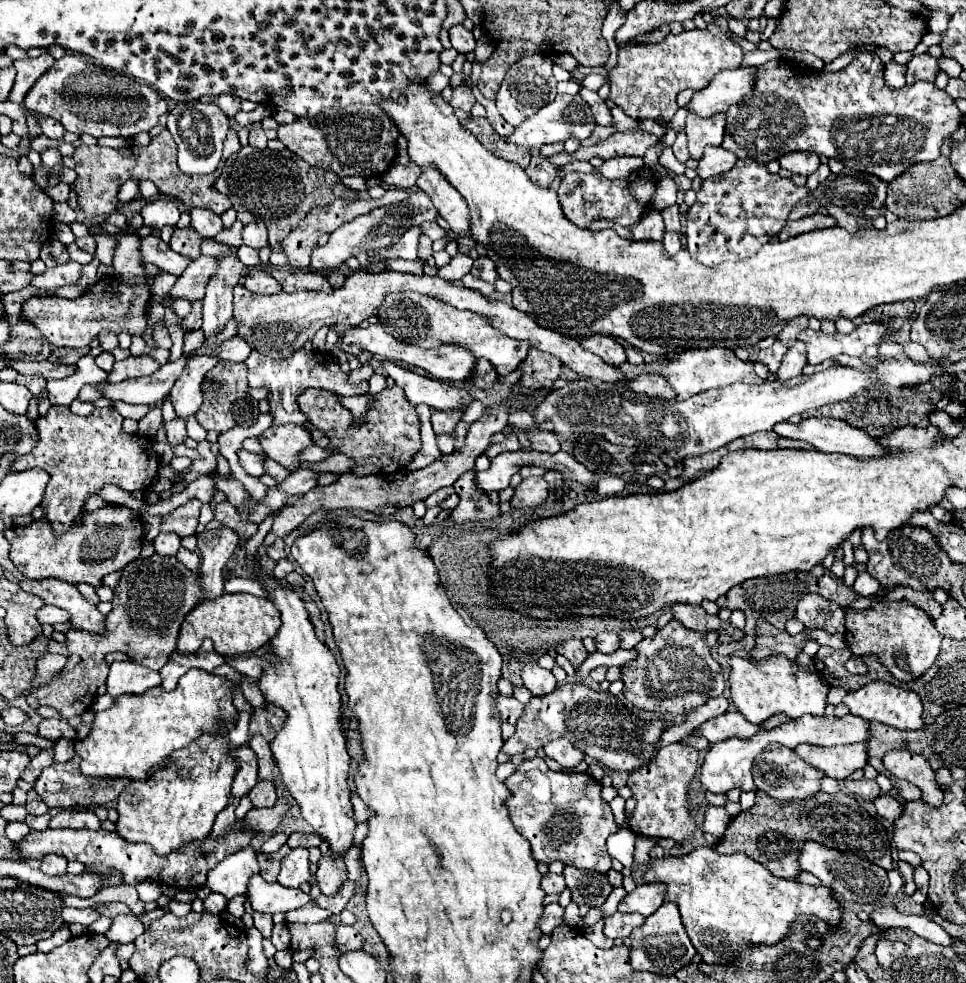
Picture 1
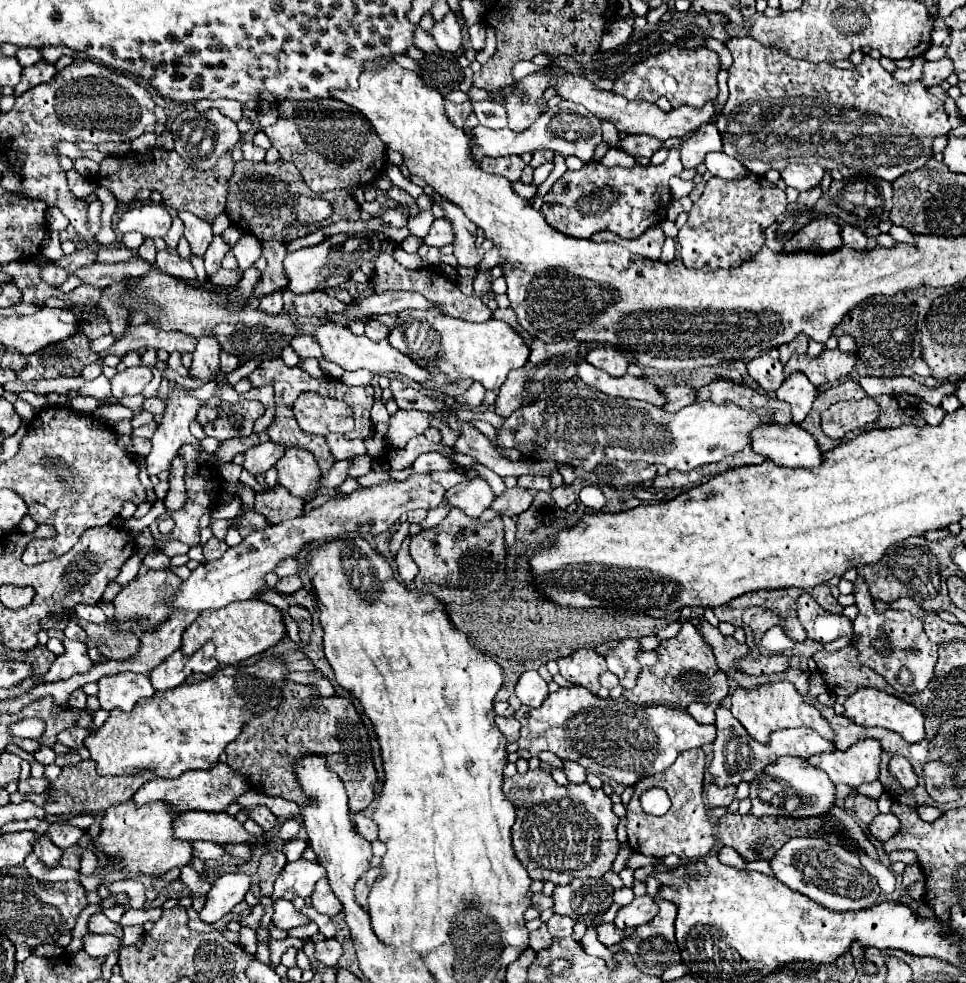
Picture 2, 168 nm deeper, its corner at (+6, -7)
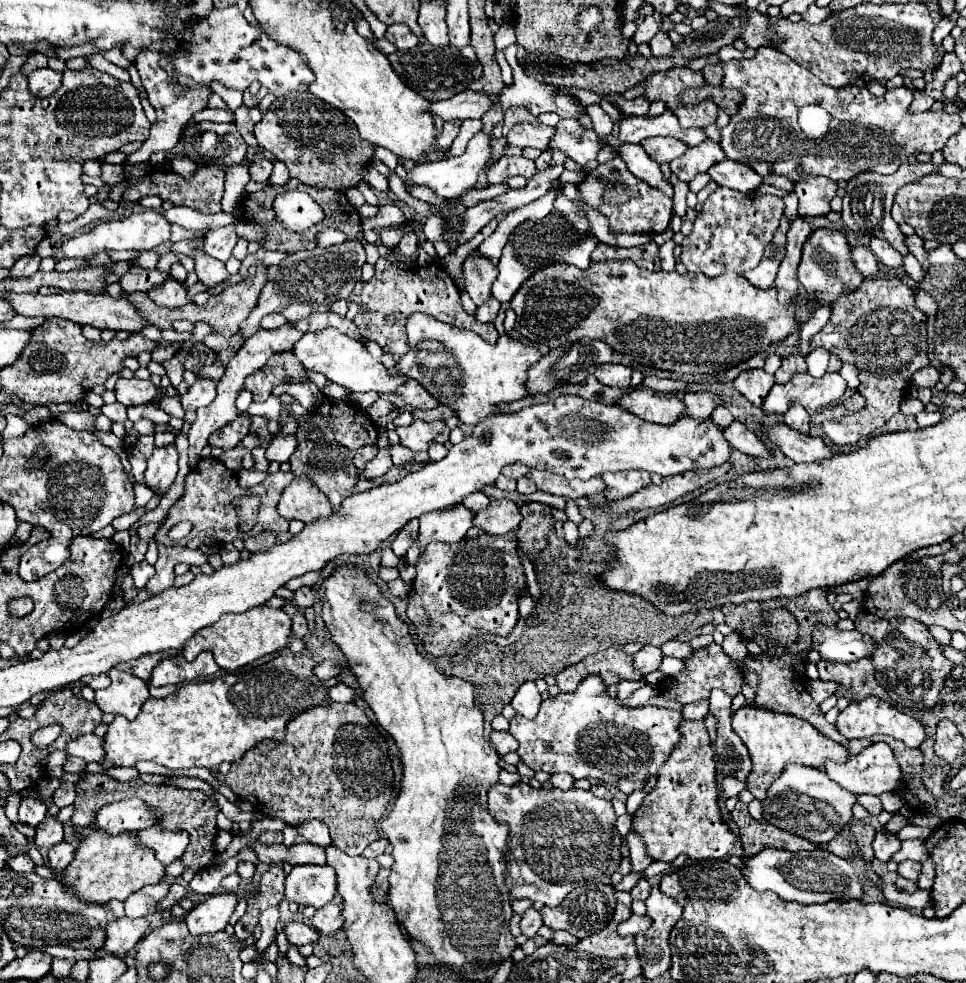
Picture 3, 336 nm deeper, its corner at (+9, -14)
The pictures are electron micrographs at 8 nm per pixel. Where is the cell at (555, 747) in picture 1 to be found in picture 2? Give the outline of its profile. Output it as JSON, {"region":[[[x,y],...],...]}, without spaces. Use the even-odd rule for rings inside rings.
{"region":[[[564,758],[562,760],[562,766],[564,766],[564,774],[568,776],[570,782],[576,782],[576,784],[578,782],[586,782],[586,770],[578,762]]]}

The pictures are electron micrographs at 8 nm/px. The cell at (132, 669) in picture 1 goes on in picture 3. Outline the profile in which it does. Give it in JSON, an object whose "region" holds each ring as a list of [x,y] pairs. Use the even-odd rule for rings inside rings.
{"region":[[[109,671],[111,685],[107,689],[95,691],[95,703],[103,713],[125,715],[135,719],[141,711],[143,701],[149,699],[147,683],[125,671]]]}

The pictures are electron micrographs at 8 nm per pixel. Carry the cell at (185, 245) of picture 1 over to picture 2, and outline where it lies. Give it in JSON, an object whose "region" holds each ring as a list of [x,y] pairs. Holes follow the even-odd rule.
{"region":[[[166,248],[166,250],[160,250],[158,252],[158,258],[156,258],[156,266],[170,274],[170,276],[176,276],[178,280],[184,280],[184,282],[190,282],[196,278],[196,272],[192,268],[192,262],[182,258],[178,254],[176,248]]]}

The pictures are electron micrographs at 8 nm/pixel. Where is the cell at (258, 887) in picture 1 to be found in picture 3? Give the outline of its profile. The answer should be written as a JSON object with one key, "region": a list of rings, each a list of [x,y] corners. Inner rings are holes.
{"region":[[[289,923],[285,927],[285,933],[289,937],[289,943],[293,943],[297,947],[307,945],[307,943],[315,943],[319,939],[319,933],[311,925],[305,925],[305,923]]]}

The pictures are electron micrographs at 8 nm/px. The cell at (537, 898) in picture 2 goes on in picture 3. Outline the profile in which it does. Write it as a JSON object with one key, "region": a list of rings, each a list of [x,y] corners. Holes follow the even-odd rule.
{"region":[[[531,907],[531,909],[527,909],[527,911],[525,911],[525,915],[523,915],[523,919],[521,919],[521,933],[523,933],[525,937],[533,939],[533,937],[537,935],[537,931],[539,931],[539,927],[541,927],[541,925],[543,925],[541,913],[539,913],[539,911],[535,911],[535,909]]]}

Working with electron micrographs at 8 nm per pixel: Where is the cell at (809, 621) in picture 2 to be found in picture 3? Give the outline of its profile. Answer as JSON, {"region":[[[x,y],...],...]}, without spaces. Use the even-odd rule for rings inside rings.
{"region":[[[817,625],[813,631],[813,649],[823,661],[851,663],[863,657],[871,657],[875,641],[859,631],[841,631],[837,627]]]}

